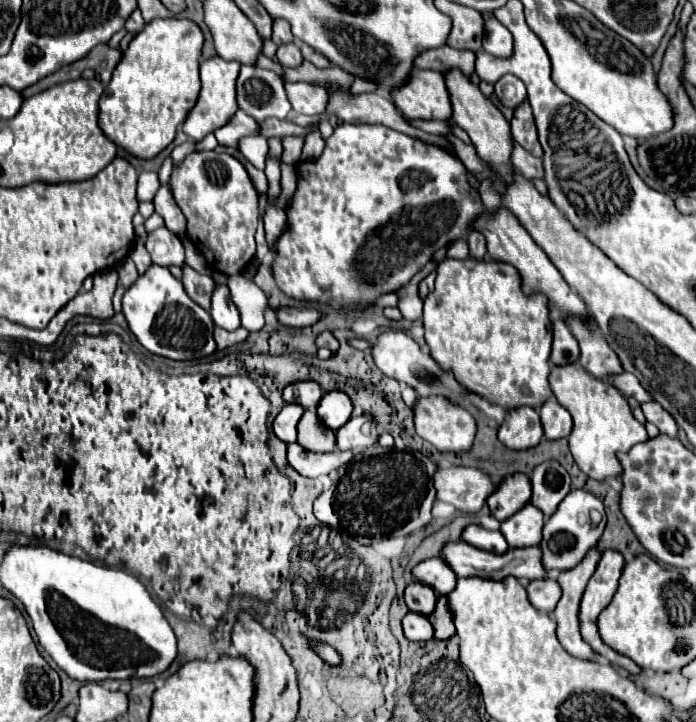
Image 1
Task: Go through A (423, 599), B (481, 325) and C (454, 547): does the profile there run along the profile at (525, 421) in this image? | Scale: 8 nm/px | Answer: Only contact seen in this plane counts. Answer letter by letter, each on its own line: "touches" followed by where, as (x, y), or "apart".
A: apart
B: touches (523, 406)
C: apart

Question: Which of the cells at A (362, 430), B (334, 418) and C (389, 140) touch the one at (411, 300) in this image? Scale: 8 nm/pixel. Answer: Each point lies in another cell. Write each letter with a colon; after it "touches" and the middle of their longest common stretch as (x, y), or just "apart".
A: apart
B: apart
C: touches (411, 276)

